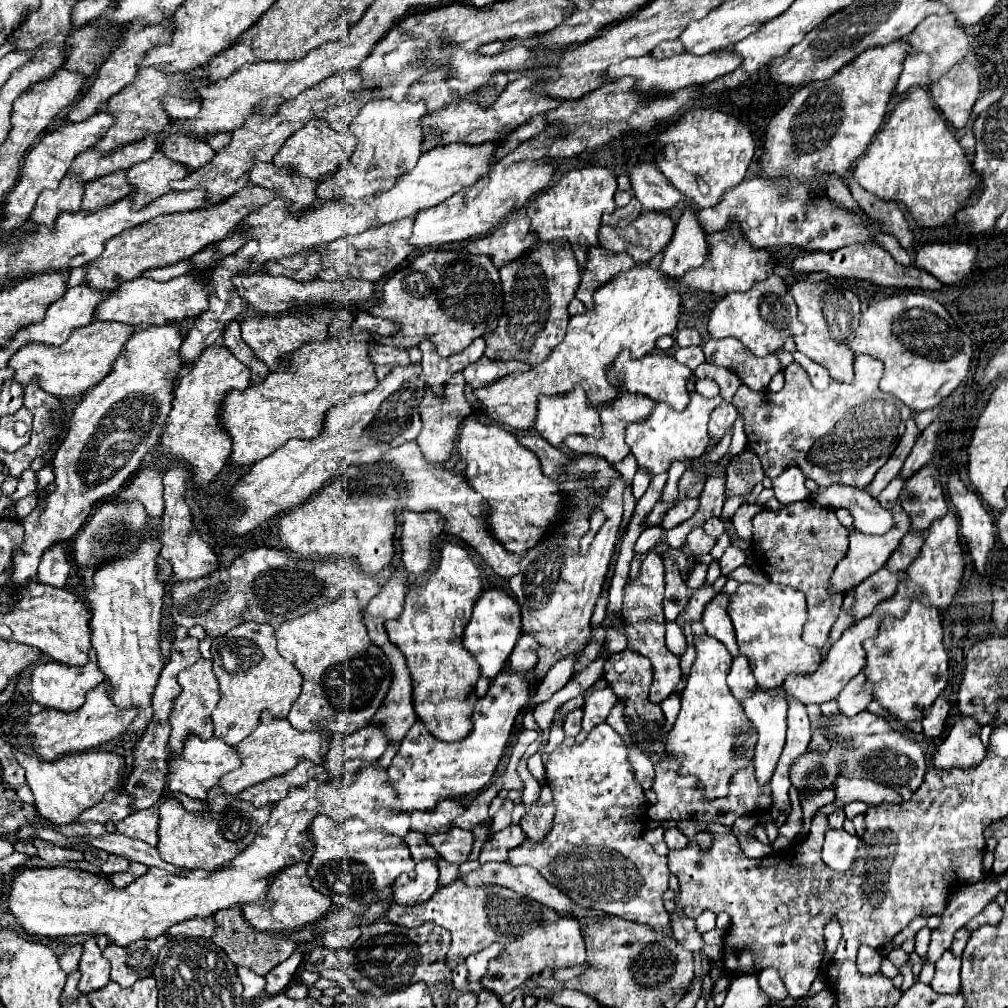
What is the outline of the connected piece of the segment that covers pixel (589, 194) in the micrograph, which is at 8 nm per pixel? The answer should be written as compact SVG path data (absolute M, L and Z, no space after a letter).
M594 164L594 166L584 166L584 168L580 168L580 170L568 170L568 172L562 174L562 178L560 178L554 186L550 186L550 188L544 190L544 192L538 192L538 194L530 200L530 204L528 204L528 218L532 220L532 232L536 232L536 234L538 234L542 240L546 240L546 242L568 240L568 242L572 244L572 250L574 250L574 254L576 254L576 258L578 258L578 264L580 264L580 268L582 268L582 264L586 262L586 248L588 248L590 244L598 244L598 228L600 228L600 224L602 224L602 214L604 214L604 212L614 212L614 208L616 208L616 204L614 204L614 192L616 192L616 174L614 174L614 168L612 168L612 166Z

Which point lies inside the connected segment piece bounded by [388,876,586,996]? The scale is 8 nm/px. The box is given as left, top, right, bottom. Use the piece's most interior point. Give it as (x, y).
(535, 937)

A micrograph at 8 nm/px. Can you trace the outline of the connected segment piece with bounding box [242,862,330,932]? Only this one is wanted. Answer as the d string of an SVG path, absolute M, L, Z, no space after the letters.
M298 862L298 864L292 864L292 866L276 872L276 876L270 878L270 888L268 888L268 900L272 902L272 906L264 908L262 904L246 904L242 908L246 922L256 930L286 932L286 930L304 928L306 924L322 918L330 908L330 900L328 900L328 896L316 892L310 886L310 878L306 876L306 868L308 868L306 862Z

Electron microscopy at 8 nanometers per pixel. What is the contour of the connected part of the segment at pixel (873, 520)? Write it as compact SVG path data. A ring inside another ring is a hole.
M830 484L828 488L814 490L812 498L820 498L818 504L828 504L830 508L846 508L854 518L854 528L866 534L882 534L888 532L894 524L892 514L884 510L868 490L844 486L844 484Z

